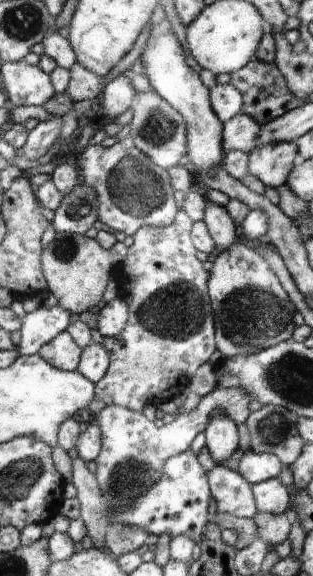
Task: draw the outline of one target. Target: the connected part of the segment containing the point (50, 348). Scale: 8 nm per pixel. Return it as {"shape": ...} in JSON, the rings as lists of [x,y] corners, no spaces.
{"shape":[[[62,332],[42,346],[37,354],[56,369],[77,371],[82,352],[83,350],[76,345],[68,332]]]}

